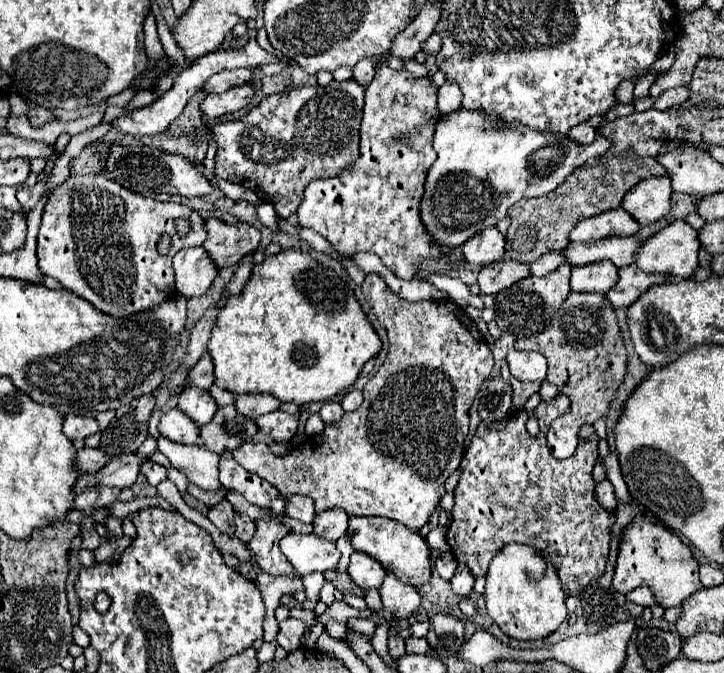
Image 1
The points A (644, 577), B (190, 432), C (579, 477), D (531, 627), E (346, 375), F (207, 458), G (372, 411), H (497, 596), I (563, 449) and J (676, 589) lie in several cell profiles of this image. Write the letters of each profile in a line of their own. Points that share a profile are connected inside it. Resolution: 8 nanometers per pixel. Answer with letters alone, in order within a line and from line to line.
A J
B
C
D H
E
F
G
I

